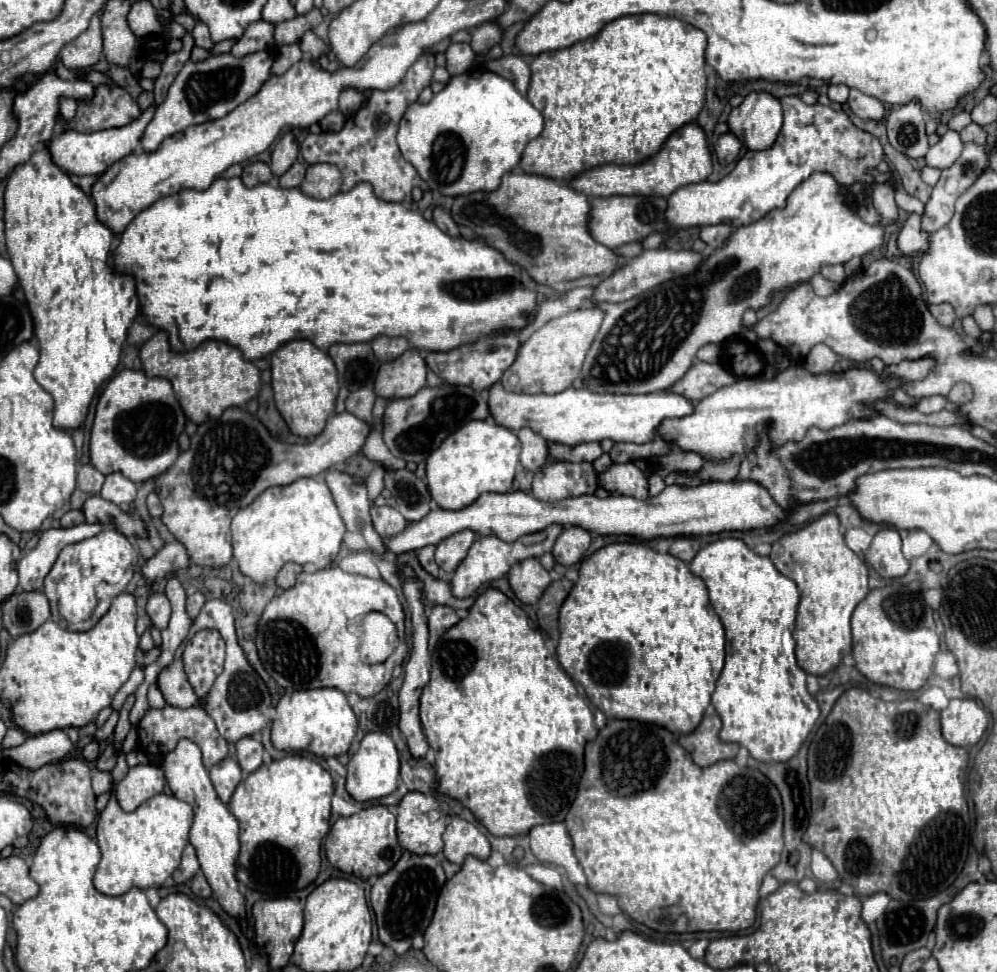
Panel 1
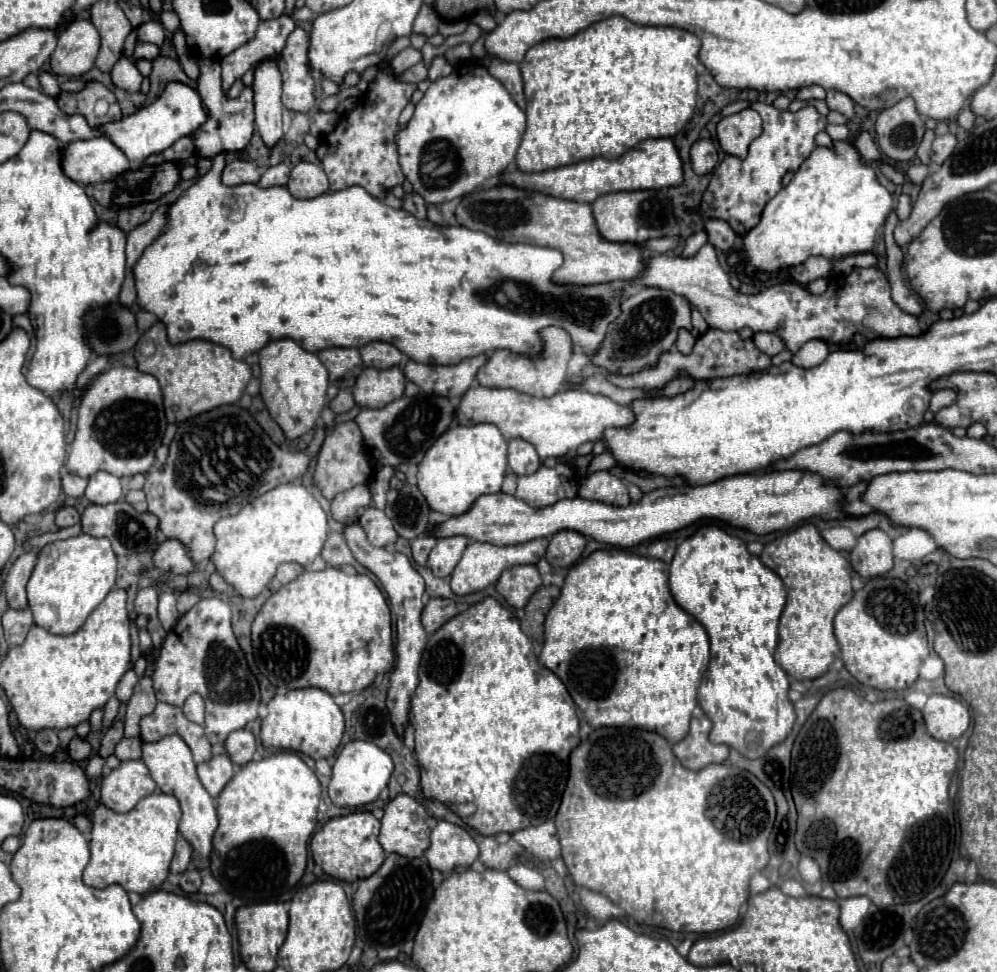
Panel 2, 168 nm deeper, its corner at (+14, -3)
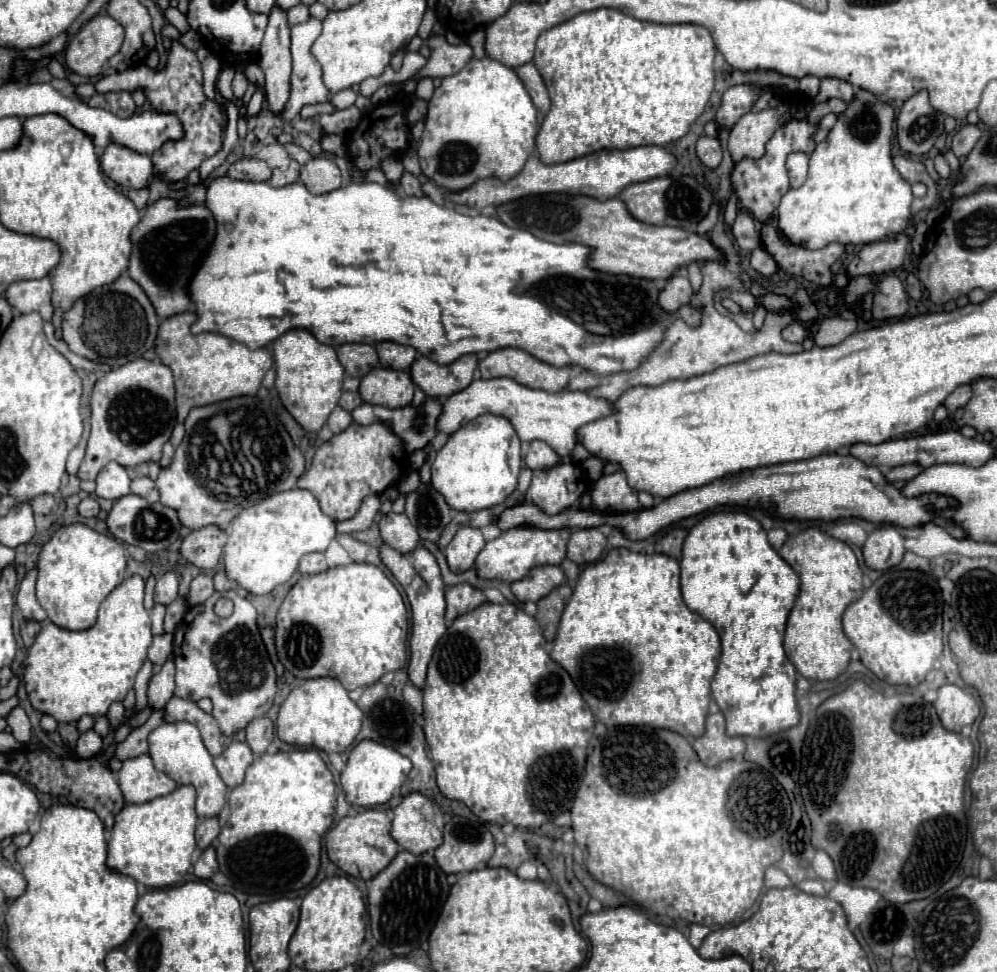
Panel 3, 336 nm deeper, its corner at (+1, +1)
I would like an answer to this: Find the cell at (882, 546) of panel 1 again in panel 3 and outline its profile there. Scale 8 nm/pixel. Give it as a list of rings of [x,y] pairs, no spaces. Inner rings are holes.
[[[893,526],[873,530],[863,546],[865,564],[873,570],[889,570],[897,566],[905,554],[903,540],[905,538]]]

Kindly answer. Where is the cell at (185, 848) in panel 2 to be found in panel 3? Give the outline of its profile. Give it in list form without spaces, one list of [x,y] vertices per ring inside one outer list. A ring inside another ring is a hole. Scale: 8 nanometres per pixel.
[[[203,818],[197,824],[197,832],[195,832],[195,840],[197,840],[197,848],[203,852],[205,848],[209,848],[211,840],[217,838],[219,834],[219,818]]]

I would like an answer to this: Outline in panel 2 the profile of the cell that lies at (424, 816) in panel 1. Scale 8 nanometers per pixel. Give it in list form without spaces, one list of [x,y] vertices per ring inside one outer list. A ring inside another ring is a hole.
[[[398,794],[384,808],[378,842],[384,852],[420,858],[430,846],[428,812],[408,794]]]

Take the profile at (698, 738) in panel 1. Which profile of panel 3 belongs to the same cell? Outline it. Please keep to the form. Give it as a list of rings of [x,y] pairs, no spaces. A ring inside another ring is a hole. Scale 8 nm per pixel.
[[[713,692],[707,706],[703,736],[699,736],[697,740],[689,740],[689,738],[685,740],[691,744],[691,748],[697,752],[699,760],[705,766],[717,766],[745,752],[745,740],[741,736],[731,738],[725,734],[725,718],[721,714],[719,704],[713,698]]]

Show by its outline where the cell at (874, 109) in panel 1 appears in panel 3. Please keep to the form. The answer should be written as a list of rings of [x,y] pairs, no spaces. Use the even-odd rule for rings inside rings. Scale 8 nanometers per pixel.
[[[825,78],[825,80],[821,80],[821,96],[817,96],[815,102],[825,102],[827,98],[839,98],[849,104],[855,98],[855,88],[845,80]]]

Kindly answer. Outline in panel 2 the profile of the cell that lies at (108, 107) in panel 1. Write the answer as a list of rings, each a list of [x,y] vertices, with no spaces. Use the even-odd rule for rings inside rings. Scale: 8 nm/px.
[[[90,82],[84,90],[80,92],[62,92],[58,96],[58,106],[66,112],[66,114],[82,114],[90,126],[100,126],[100,124],[108,124],[108,122],[114,122],[114,120],[120,120],[122,118],[122,110],[118,106],[118,100],[114,96],[112,90],[108,90],[104,84],[100,82]],[[104,98],[110,108],[106,112],[106,116],[96,116],[94,114],[94,104],[96,100]]]

